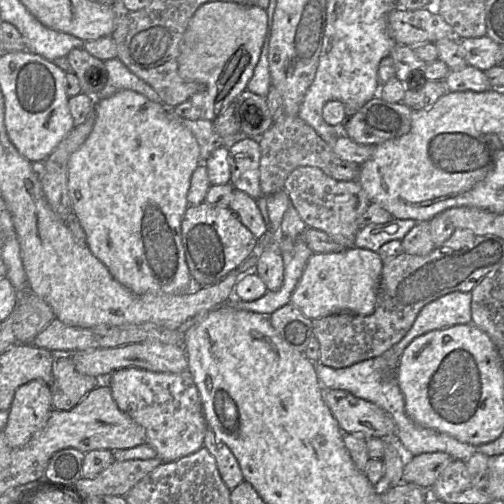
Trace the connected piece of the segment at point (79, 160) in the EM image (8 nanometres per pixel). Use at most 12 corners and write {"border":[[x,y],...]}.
{"border":[[95,100],[67,163],[90,252],[137,295],[195,287],[200,149],[170,108]]}

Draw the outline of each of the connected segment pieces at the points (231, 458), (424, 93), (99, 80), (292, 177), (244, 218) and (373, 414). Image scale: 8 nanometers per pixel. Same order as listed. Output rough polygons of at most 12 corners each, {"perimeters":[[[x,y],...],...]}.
{"perimeters":[[[210,428],[203,447],[229,490],[244,481],[237,459]],[[441,81],[409,84],[402,103],[412,111],[433,105],[449,92]],[[84,48],[66,59],[82,93],[94,97],[105,87],[104,61]],[[316,167],[290,172],[283,190],[308,228],[355,247],[371,203],[357,181]],[[234,189],[228,208],[256,240],[267,225],[256,200]],[[346,390],[324,401],[345,434],[396,435],[391,416]]]}

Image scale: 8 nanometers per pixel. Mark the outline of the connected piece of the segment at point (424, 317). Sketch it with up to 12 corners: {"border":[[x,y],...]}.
{"border":[[471,292],[448,293],[425,305],[392,349],[400,359],[414,338],[472,323]]}

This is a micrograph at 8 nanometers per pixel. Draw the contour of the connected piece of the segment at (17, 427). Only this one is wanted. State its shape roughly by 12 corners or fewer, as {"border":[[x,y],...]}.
{"border":[[42,380],[19,386],[3,432],[13,448],[40,431],[53,409]]}

